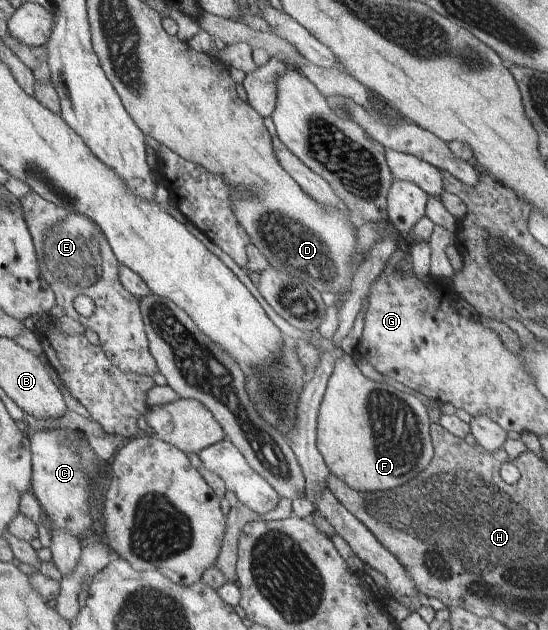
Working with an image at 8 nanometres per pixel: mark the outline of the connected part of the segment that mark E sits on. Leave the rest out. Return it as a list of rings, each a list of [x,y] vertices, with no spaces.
[[[36,192],[27,193],[19,201],[25,211],[33,244],[39,249],[37,257],[44,259],[47,281],[57,306],[64,308],[65,314],[80,322],[84,329],[97,332],[100,345],[113,364],[126,373],[149,376],[159,373],[156,360],[150,353],[140,299],[120,283],[120,262],[110,249],[105,233],[74,211],[64,213]]]

